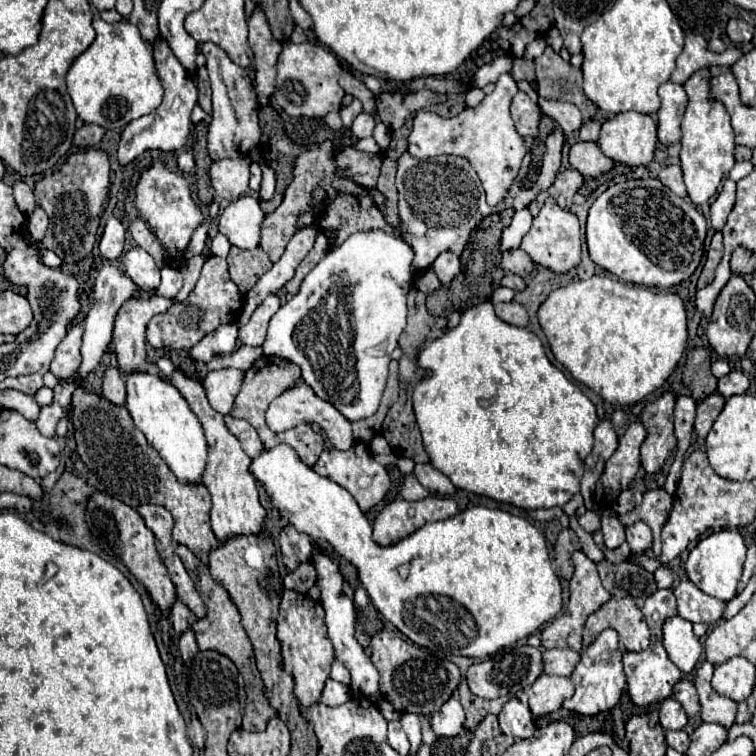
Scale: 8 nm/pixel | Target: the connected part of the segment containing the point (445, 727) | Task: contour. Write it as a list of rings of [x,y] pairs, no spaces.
[[[451,696],[439,712],[431,714],[431,726],[437,736],[457,736],[463,732],[465,712],[457,696]]]

